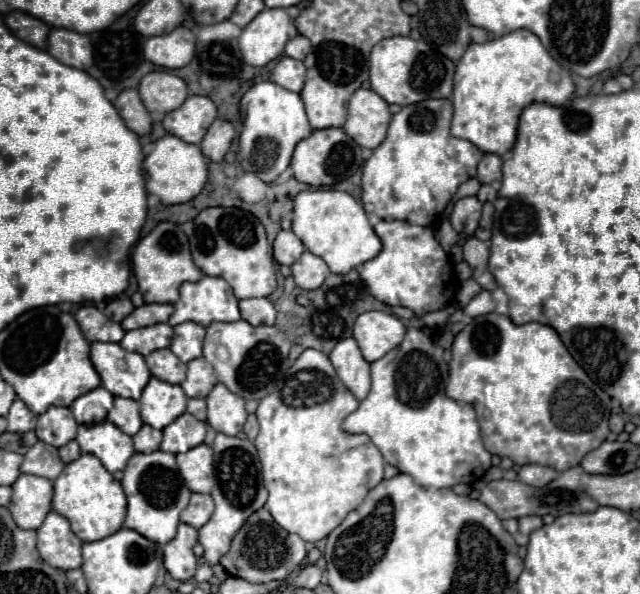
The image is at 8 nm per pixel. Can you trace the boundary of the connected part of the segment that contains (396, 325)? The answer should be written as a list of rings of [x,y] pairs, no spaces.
[[[384,311],[362,313],[354,323],[354,339],[368,363],[384,357],[390,349],[398,347],[404,339],[404,333],[404,323]]]

